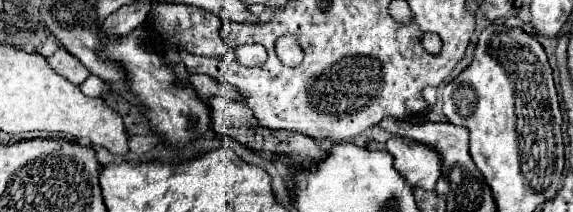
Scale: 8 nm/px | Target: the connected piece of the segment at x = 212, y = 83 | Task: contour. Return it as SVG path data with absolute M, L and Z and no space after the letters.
M192 74L186 84L192 84L194 90L198 90L198 94L204 94L204 100L206 98L214 98L214 96L226 96L230 100L238 100L238 102L244 102L244 96L238 92L238 90L232 90L232 88L224 88L216 78L212 76L206 76L206 74Z

